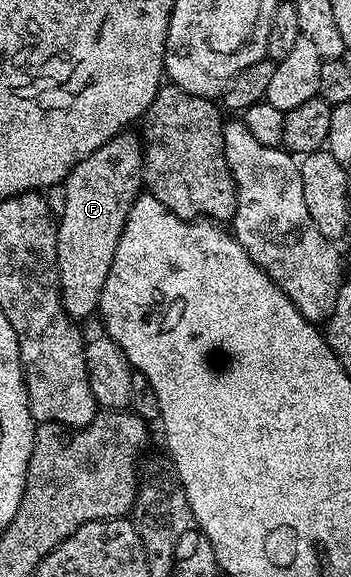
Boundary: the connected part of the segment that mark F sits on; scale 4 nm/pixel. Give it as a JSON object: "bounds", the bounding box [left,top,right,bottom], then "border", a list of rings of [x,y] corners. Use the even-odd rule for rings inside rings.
{"bounds":[56,130,142,322],"border":[[[126,130],[111,138],[83,162],[69,171],[63,181],[65,201],[56,221],[57,273],[61,283],[61,301],[65,313],[75,322],[82,322],[98,311],[103,282],[111,270],[123,226],[133,201],[142,191],[140,135]]]}

